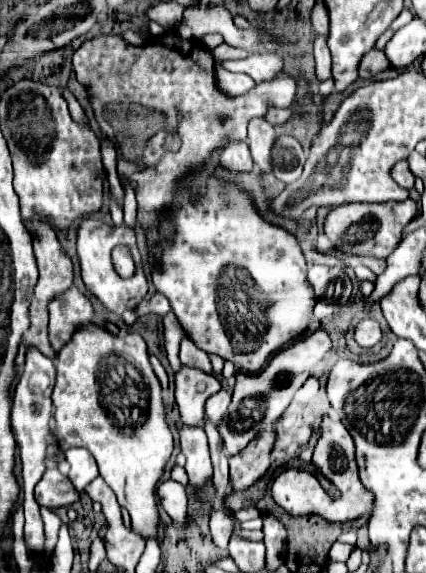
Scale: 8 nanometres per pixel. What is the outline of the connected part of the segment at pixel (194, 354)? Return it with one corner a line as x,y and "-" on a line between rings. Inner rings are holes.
183,339
181,341
181,351
179,351
179,357
185,365
195,365
199,369
205,369
207,373
211,373
211,363
209,363
209,357
207,353
203,353
203,349
199,349
191,339

